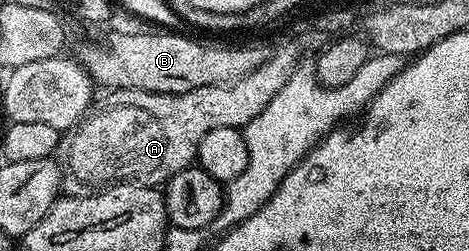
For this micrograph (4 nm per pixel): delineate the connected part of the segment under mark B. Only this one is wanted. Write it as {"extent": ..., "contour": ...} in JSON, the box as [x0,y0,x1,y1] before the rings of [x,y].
{"extent":[75,33,267,93],"contour":[[[159,33],[163,35],[113,35],[106,41],[105,47],[100,47],[97,43],[89,43],[86,47],[81,47],[75,54],[75,59],[83,68],[86,75],[93,80],[94,84],[105,86],[105,89],[120,89],[122,87],[130,87],[131,89],[139,89],[140,91],[150,91],[151,93],[187,93],[191,89],[201,89],[207,85],[217,85],[219,83],[233,83],[241,76],[251,73],[260,63],[265,62],[267,51],[261,47],[208,47],[205,43],[200,43],[197,39],[188,39],[182,33]]]}

